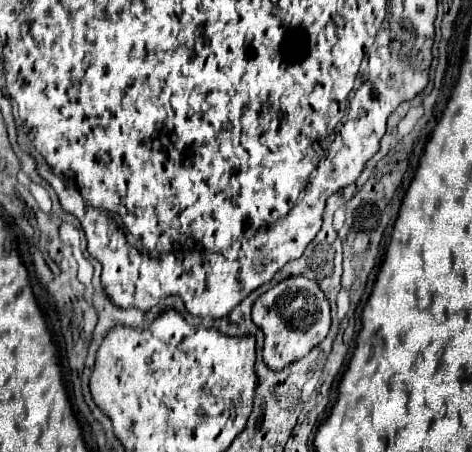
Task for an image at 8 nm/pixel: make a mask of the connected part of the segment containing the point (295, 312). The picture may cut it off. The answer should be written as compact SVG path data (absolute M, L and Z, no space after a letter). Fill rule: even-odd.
M289 277L271 287L253 303L253 321L265 333L263 361L269 369L283 369L289 363L305 357L329 333L331 311L329 299L323 295L319 283L307 277Z

